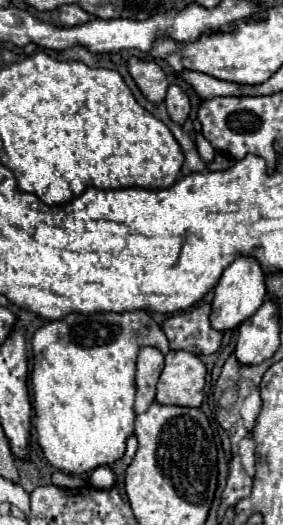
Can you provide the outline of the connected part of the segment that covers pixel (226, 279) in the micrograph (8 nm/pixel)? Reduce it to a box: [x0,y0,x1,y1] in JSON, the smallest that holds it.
[210,258,266,332]

